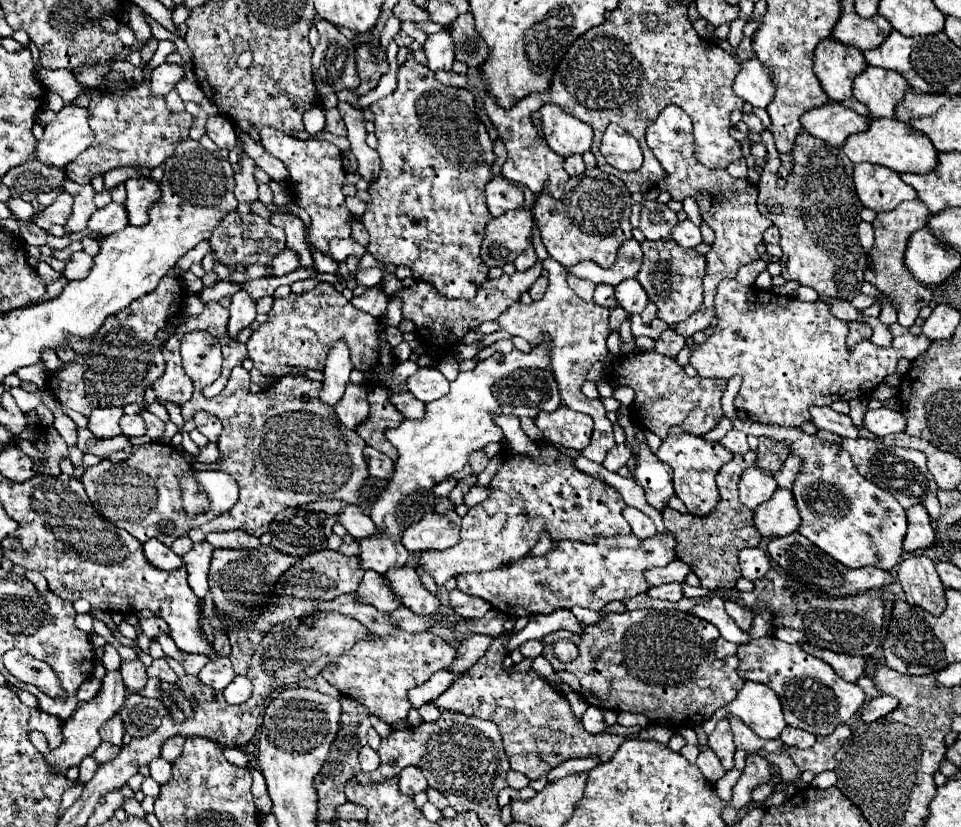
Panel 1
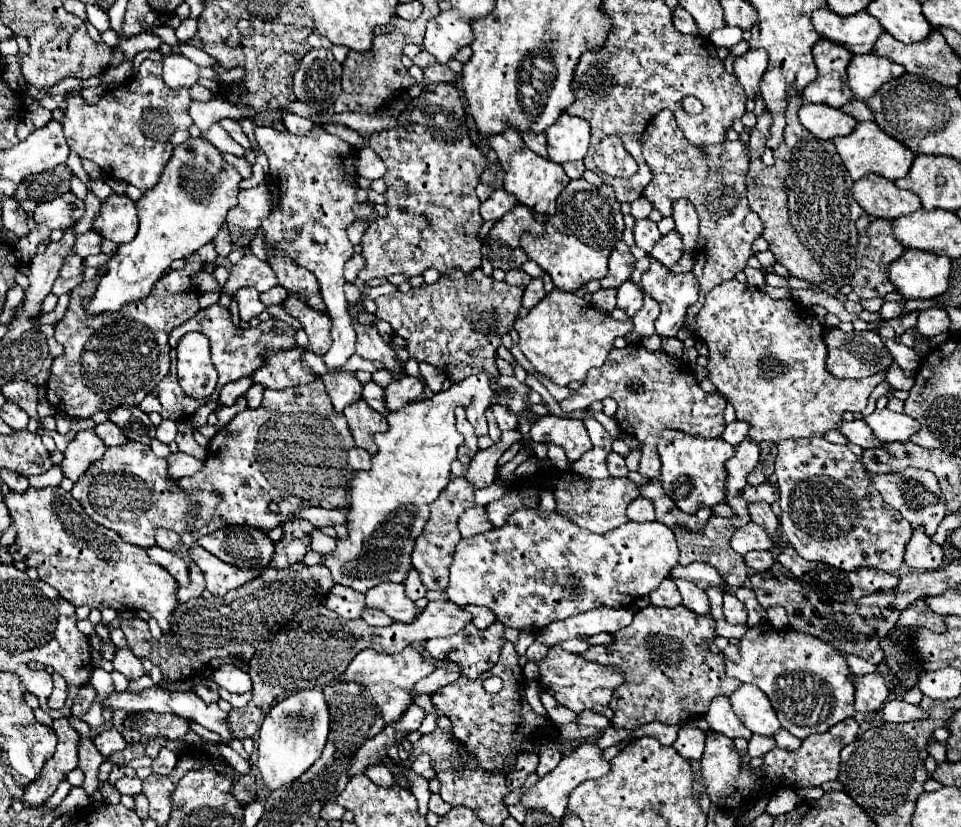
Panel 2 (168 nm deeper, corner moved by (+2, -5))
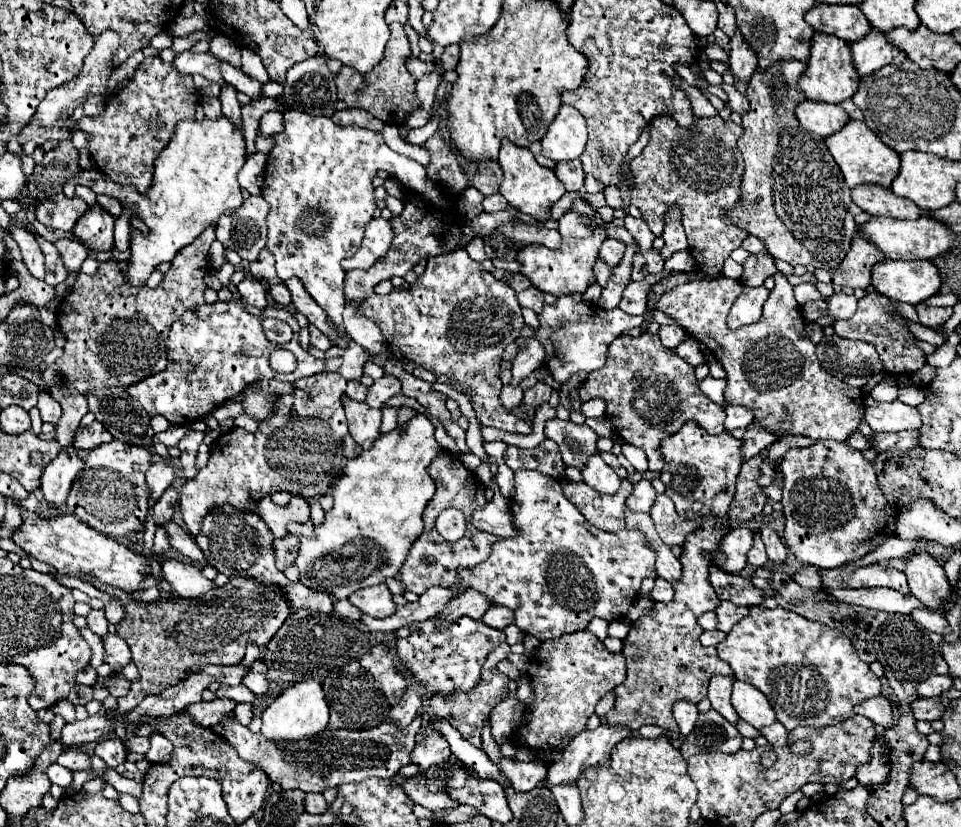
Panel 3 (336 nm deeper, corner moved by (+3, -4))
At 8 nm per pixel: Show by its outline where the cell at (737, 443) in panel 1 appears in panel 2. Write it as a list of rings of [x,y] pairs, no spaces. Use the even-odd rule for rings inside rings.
[[[732,421],[726,425],[726,431],[724,431],[724,439],[730,443],[730,445],[738,445],[744,441],[744,437],[748,435],[748,429],[750,425],[746,425],[746,421]]]

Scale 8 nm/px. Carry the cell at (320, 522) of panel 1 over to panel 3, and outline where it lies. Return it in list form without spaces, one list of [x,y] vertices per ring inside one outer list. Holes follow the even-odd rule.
[[[287,534],[285,538],[275,540],[275,562],[277,562],[277,568],[285,570],[297,558],[297,552],[299,552],[299,538],[297,536]]]

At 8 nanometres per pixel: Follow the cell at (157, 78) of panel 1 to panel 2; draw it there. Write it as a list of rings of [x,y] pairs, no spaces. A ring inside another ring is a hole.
[[[168,55],[164,57],[164,81],[170,89],[180,89],[180,87],[192,87],[198,83],[200,77],[200,67],[186,59],[184,55]]]

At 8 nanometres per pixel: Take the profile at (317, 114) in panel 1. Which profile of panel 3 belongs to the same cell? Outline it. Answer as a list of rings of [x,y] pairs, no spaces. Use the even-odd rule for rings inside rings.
[[[267,112],[259,120],[259,128],[263,136],[273,136],[277,132],[283,132],[283,114],[281,112]]]

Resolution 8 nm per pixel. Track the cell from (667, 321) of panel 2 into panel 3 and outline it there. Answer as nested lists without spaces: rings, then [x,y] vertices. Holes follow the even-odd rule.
[[[661,326],[659,338],[665,348],[677,348],[677,344],[681,344],[681,340],[687,338],[687,332],[679,326]]]

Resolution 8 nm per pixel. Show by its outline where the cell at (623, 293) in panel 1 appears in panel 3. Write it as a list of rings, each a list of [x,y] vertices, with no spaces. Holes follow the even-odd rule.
[[[653,274],[645,276],[641,282],[631,282],[623,292],[619,308],[627,314],[645,314],[645,310],[647,310],[647,290],[653,286],[653,282],[657,282],[657,278]]]

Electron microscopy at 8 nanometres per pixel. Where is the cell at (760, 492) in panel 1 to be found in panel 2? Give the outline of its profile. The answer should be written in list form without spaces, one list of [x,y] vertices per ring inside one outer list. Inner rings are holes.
[[[750,503],[748,509],[750,509],[750,519],[754,523],[766,527],[768,533],[770,533],[770,539],[774,541],[774,545],[778,545],[778,541],[780,541],[780,535],[778,535],[778,517],[772,513],[770,505],[768,503]]]

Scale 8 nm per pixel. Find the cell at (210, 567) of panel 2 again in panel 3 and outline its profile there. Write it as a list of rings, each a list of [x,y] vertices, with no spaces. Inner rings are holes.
[[[167,522],[165,528],[167,528],[167,534],[169,534],[169,544],[171,544],[177,552],[181,552],[183,556],[191,558],[193,562],[197,562],[197,564],[201,564],[201,566],[207,566],[207,564],[209,564],[207,558],[205,558],[205,554],[203,554],[203,552],[199,550],[199,546],[195,544],[195,540],[193,540],[181,526],[177,526],[175,522]]]

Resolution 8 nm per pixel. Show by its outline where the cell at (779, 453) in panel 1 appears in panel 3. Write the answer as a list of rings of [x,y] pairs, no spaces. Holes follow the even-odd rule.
[[[757,454],[751,460],[743,462],[743,468],[737,478],[735,500],[729,510],[731,520],[753,520],[767,504],[767,496],[763,494],[763,488],[757,482],[761,478],[761,464],[763,454]]]

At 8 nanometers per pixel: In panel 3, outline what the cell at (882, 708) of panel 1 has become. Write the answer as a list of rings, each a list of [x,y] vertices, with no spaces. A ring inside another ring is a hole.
[[[919,698],[919,700],[913,700],[909,704],[915,720],[927,720],[927,722],[933,722],[933,720],[939,720],[943,716],[943,704],[937,700],[937,698]]]

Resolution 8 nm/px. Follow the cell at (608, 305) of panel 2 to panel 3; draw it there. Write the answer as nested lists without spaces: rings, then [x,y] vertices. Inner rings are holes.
[[[601,258],[595,264],[595,276],[597,276],[597,284],[601,288],[605,288],[607,282],[609,282],[609,278],[611,278],[611,270],[609,270],[609,266],[605,266],[605,262]]]

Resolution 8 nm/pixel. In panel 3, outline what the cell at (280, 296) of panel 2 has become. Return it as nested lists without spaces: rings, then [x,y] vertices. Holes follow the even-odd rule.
[[[285,284],[271,286],[269,294],[271,294],[271,298],[273,298],[275,302],[279,302],[279,304],[289,304],[289,302],[291,302],[291,294],[289,294],[289,290],[285,288]]]

